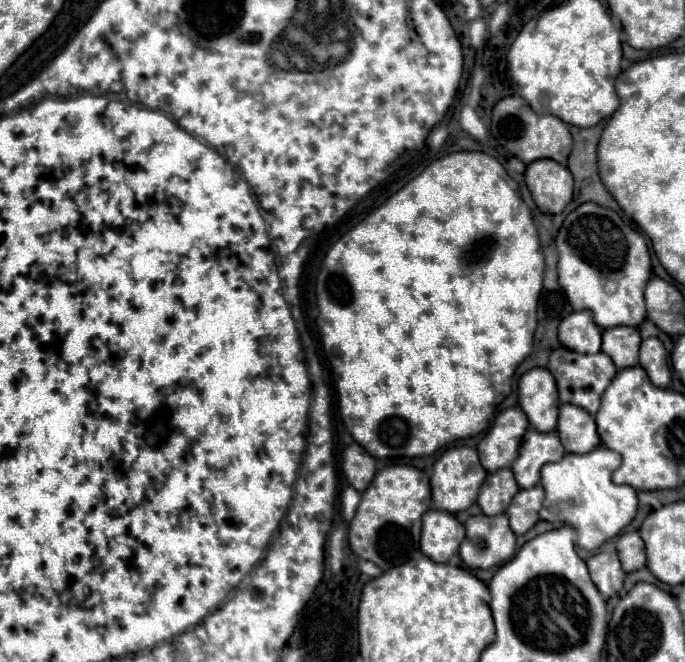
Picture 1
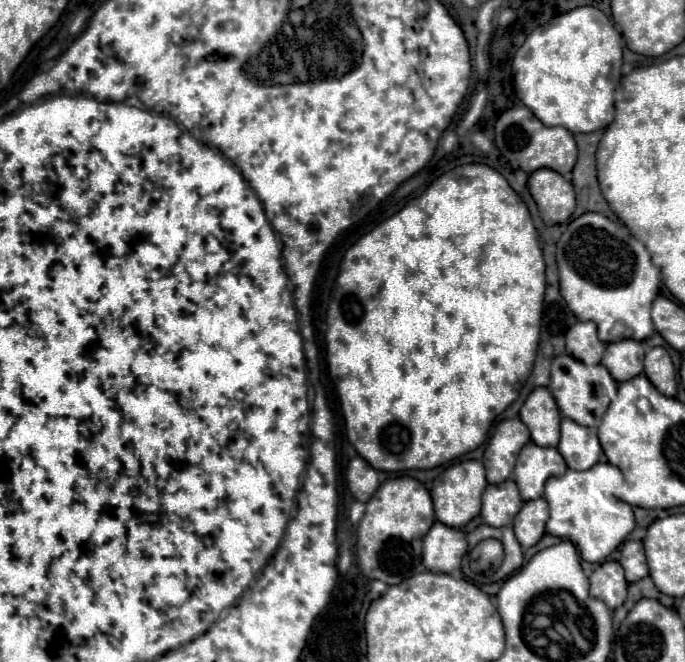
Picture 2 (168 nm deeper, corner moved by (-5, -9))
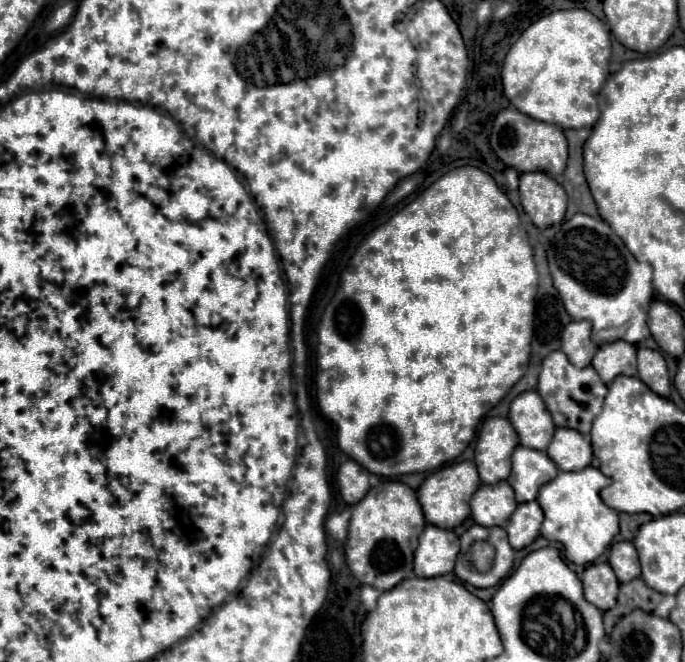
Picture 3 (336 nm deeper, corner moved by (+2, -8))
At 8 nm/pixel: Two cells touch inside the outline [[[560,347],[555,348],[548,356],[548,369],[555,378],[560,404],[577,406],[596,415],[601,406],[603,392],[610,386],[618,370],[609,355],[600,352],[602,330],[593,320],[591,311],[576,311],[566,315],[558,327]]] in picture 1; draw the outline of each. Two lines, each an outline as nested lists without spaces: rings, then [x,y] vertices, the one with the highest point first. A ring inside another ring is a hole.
[[[591,311],[566,315],[558,327],[560,346],[580,354],[600,353],[602,330],[593,320]]]
[[[560,346],[550,352],[548,367],[552,378],[555,378],[560,404],[577,406],[580,410],[587,411],[591,416],[596,415],[601,406],[603,392],[610,386],[618,370],[609,355],[600,352],[595,354],[580,354]]]

